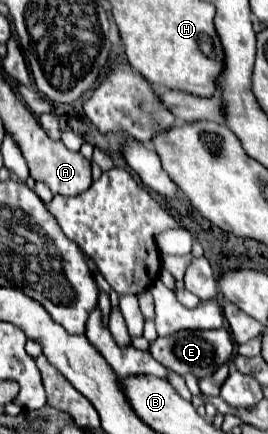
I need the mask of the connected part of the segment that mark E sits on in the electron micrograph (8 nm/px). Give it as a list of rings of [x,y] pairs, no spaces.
[[[225,328],[219,330],[199,330],[199,332],[177,332],[173,336],[157,338],[151,344],[151,356],[159,360],[165,368],[177,372],[179,376],[193,374],[197,380],[217,372],[233,356],[233,340]]]

